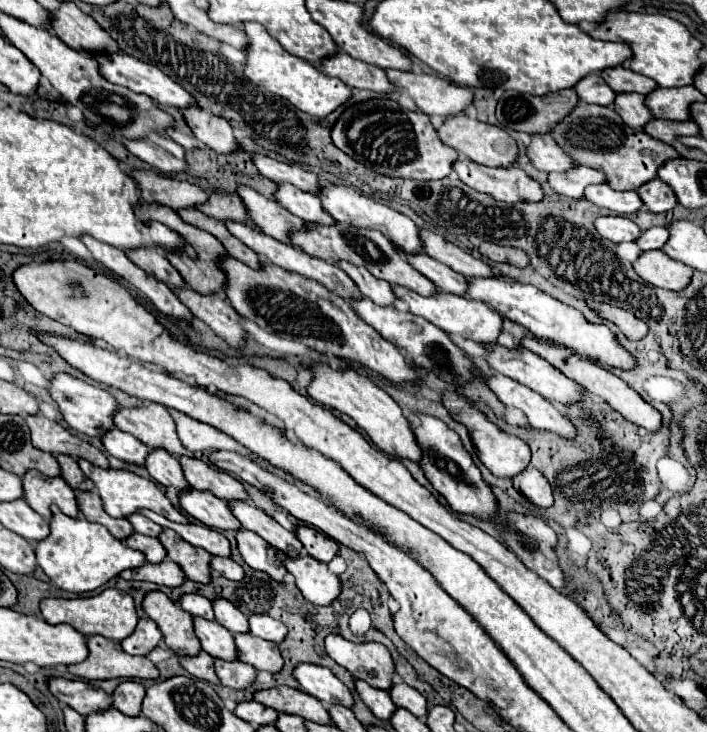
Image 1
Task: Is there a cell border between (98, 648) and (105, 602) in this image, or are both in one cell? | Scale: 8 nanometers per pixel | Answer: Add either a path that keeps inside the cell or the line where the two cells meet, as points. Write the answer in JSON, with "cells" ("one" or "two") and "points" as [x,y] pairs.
{"cells":"two","points":[[86,637],[98,634],[101,636],[105,636],[105,638],[110,638],[111,640],[119,641],[120,643]]}

